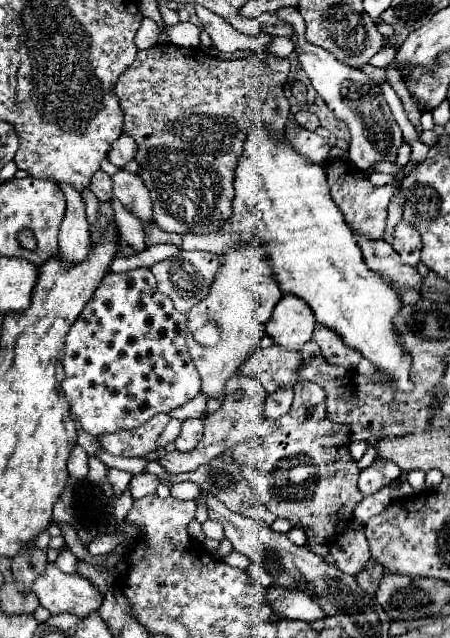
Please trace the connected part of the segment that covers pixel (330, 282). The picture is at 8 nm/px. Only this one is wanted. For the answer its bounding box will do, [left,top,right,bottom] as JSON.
[181,123,413,391]

